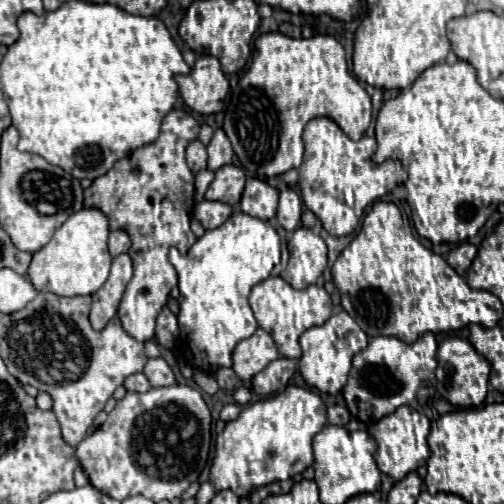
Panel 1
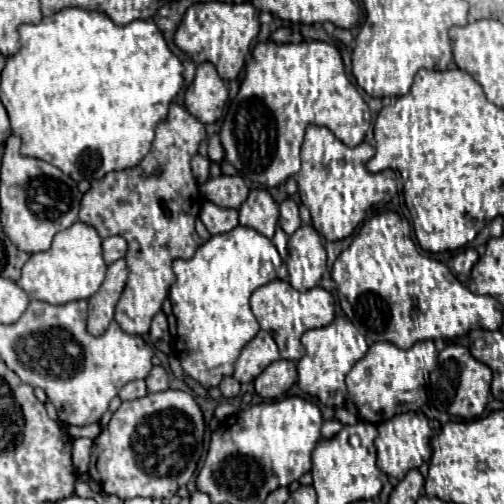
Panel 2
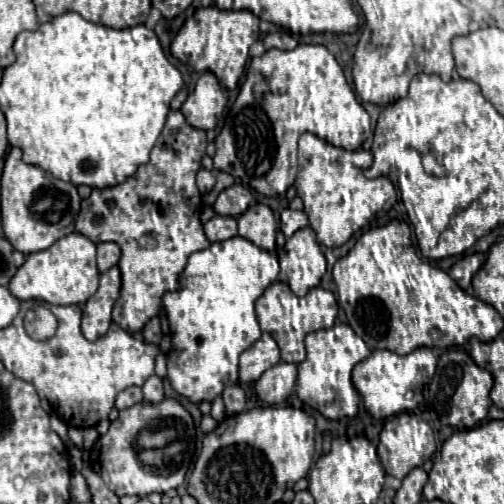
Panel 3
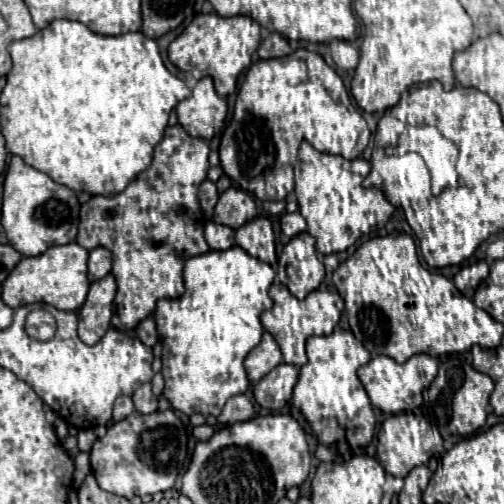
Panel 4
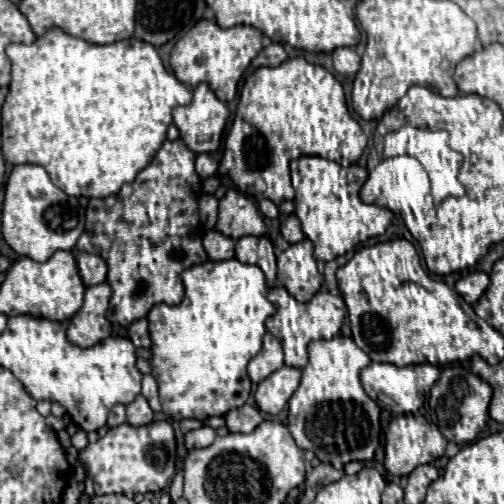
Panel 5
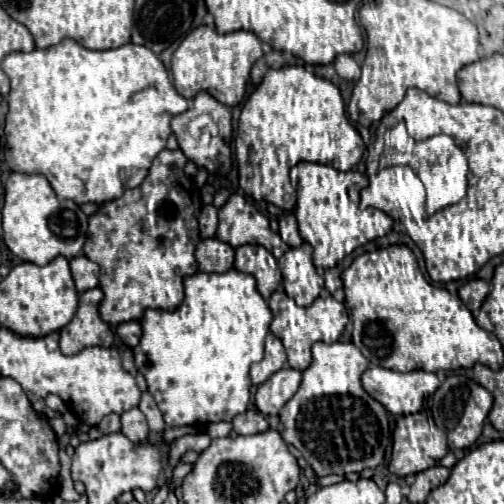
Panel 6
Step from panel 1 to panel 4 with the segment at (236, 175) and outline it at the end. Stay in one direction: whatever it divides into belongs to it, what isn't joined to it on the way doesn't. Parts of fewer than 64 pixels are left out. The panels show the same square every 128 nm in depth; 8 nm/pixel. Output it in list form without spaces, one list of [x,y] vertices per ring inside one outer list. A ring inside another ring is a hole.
[[[232,186],[220,194],[220,200],[214,208],[214,220],[218,224],[240,228],[240,224],[246,224],[252,218],[256,218],[256,202],[250,192],[244,192],[242,188]]]

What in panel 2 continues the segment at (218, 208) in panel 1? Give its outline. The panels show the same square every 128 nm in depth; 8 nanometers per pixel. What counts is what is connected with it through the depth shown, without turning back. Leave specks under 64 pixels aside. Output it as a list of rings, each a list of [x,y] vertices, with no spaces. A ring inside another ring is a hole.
[[[204,202],[202,210],[200,210],[200,220],[204,222],[206,230],[214,236],[214,234],[224,234],[230,232],[232,228],[236,228],[238,224],[238,210],[232,208],[220,208],[212,202]]]

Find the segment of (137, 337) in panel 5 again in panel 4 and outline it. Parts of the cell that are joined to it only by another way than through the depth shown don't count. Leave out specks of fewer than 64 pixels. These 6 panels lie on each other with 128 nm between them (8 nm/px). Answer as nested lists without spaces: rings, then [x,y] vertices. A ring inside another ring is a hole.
[[[148,316],[146,320],[142,320],[136,328],[136,336],[140,338],[142,344],[148,344],[148,346],[154,346],[158,342],[158,332],[156,332],[156,322],[154,322],[154,316]]]

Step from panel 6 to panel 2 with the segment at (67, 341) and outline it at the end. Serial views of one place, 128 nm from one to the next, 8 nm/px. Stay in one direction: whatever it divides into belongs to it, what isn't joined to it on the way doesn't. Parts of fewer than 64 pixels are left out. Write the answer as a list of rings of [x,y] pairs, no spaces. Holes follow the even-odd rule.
[[[116,260],[108,266],[106,278],[100,286],[100,290],[88,300],[88,332],[94,336],[100,336],[106,332],[108,324],[114,318],[116,302],[124,290],[128,278],[128,266],[126,260]]]

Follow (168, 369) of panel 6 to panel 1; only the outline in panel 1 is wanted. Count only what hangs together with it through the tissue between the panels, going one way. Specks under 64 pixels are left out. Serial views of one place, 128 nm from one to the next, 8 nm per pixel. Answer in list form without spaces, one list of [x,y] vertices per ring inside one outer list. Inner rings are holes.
[[[234,210],[222,226],[206,230],[186,254],[180,254],[178,250],[170,252],[170,262],[178,270],[180,340],[190,364],[210,374],[220,366],[232,364],[234,346],[252,336],[258,328],[248,304],[248,294],[252,286],[266,280],[275,264],[280,262],[281,245],[281,237],[272,220]]]

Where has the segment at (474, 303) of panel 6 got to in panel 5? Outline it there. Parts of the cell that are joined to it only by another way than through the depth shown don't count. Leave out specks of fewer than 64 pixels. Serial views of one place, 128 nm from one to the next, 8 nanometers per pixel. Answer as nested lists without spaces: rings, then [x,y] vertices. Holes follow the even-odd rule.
[[[474,270],[474,272],[464,274],[456,282],[456,290],[460,292],[460,296],[464,296],[464,300],[468,300],[468,304],[474,304],[484,294],[488,284],[490,284],[488,274],[480,272],[480,270]]]

